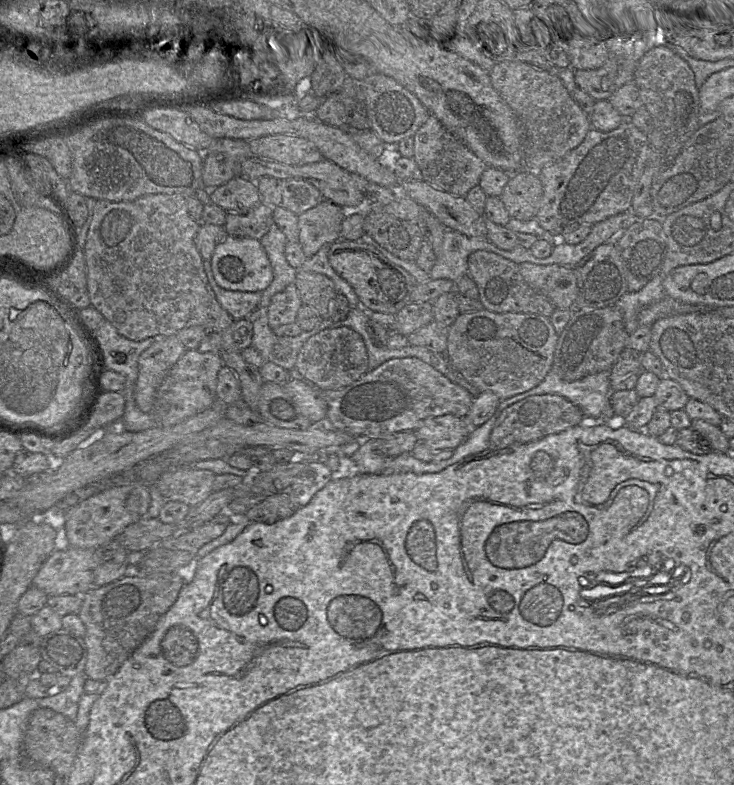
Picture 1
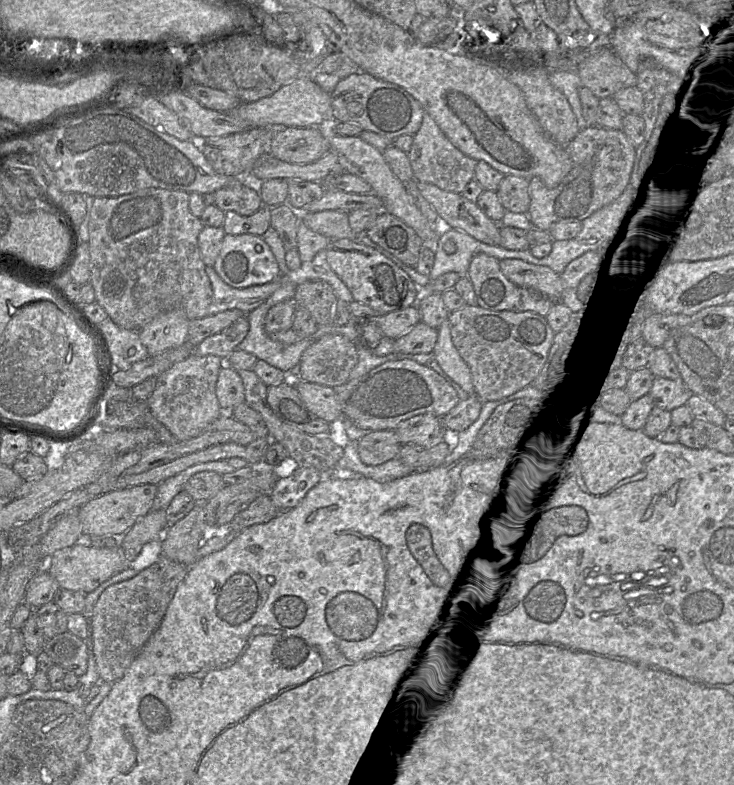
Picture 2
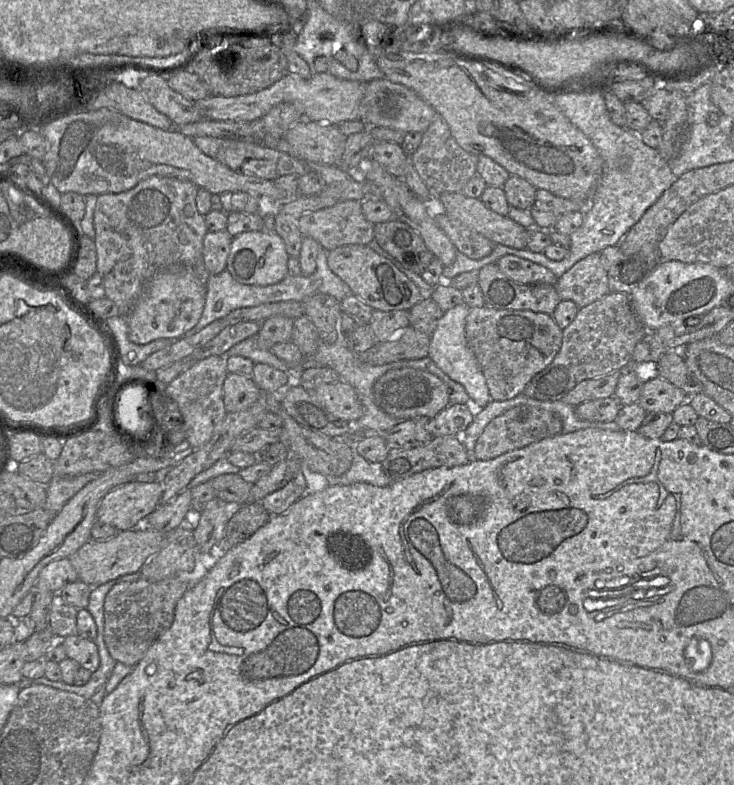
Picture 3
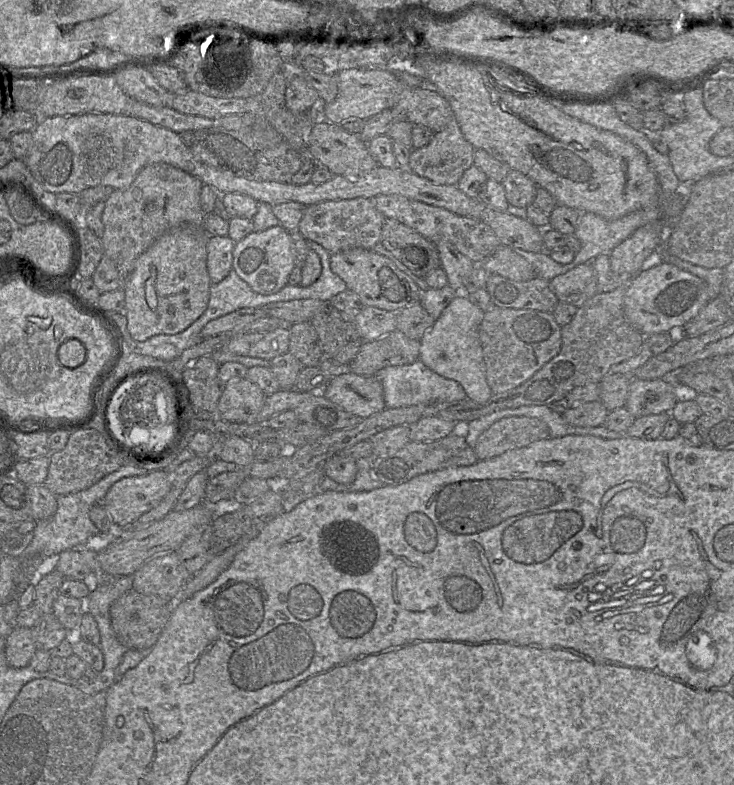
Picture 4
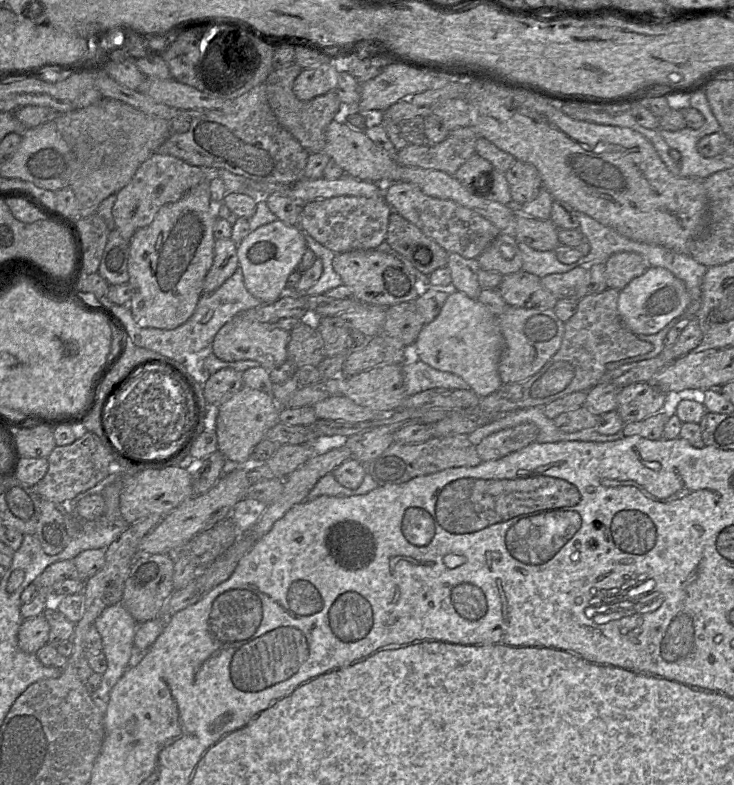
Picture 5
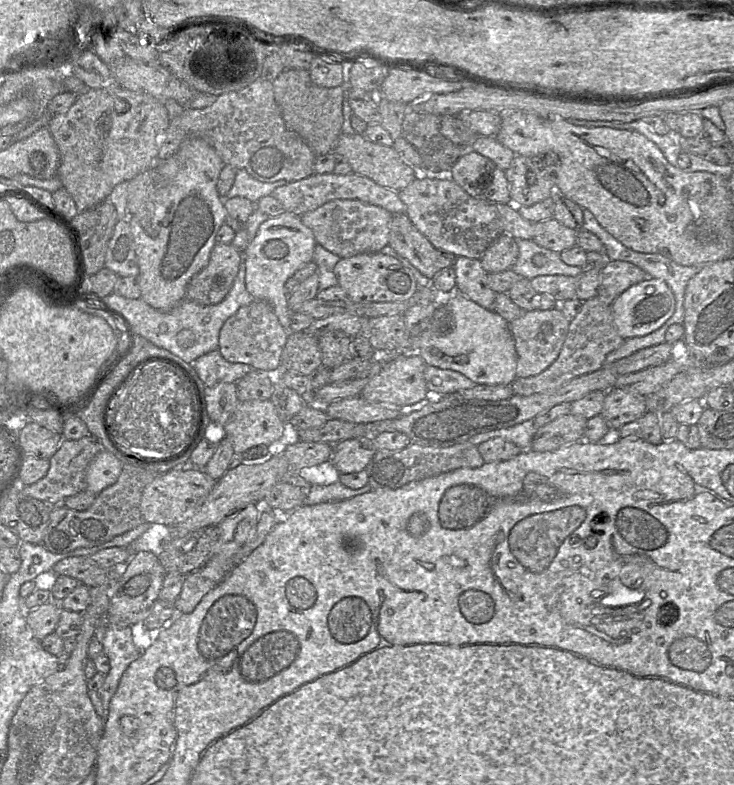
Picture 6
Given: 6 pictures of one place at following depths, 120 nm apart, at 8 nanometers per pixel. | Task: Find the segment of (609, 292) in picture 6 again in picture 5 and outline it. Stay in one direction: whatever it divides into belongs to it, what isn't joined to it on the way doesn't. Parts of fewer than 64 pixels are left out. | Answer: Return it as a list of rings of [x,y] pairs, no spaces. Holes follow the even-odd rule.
[[[635,252],[614,254],[605,262],[607,286],[621,291],[633,279],[643,275],[648,268],[645,259]]]

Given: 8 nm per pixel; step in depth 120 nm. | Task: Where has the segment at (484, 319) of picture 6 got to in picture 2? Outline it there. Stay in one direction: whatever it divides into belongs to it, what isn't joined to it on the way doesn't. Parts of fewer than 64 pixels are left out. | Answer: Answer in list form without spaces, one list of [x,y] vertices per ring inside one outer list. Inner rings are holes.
[[[448,320],[438,328],[438,339],[433,354],[443,371],[465,392],[474,395],[471,371],[452,342]]]

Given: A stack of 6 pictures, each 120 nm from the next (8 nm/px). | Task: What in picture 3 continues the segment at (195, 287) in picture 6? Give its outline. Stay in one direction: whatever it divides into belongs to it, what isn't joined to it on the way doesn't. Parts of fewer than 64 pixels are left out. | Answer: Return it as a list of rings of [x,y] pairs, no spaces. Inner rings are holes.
[[[226,230],[207,232],[203,239],[202,256],[210,275],[219,274],[226,269],[227,258],[233,236]]]

